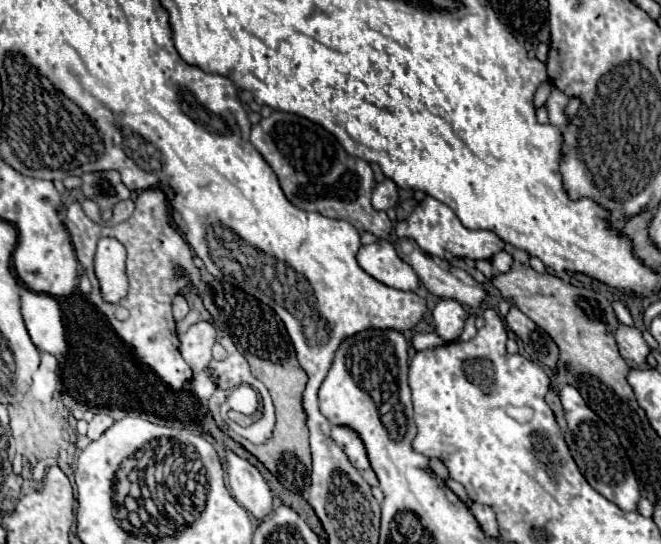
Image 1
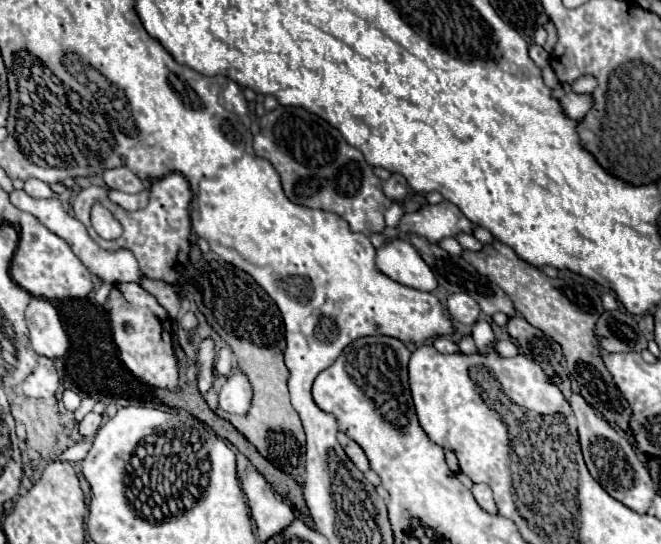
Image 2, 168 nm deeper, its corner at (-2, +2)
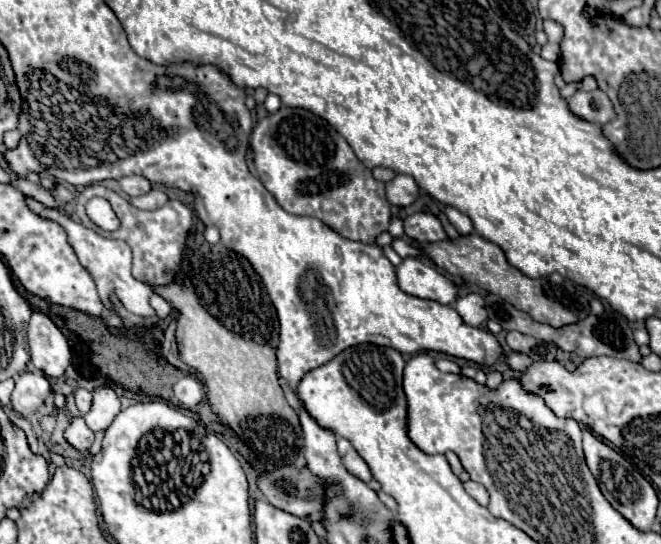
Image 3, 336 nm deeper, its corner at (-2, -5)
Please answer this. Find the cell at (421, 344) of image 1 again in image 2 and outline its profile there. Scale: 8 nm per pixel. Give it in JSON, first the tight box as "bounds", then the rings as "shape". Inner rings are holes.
{"bounds":[433,337,459,353],"shape":[[[437,337],[437,339],[433,341],[433,347],[435,347],[439,353],[459,353],[459,347],[457,347],[453,341],[445,339],[445,337]]]}

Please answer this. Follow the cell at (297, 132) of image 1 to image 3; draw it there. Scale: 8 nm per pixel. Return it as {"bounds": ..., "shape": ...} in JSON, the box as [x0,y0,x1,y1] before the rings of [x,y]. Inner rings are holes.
{"bounds":[251,106,389,244],"shape":[[[281,106],[253,128],[251,144],[259,180],[289,214],[319,218],[345,238],[365,244],[375,244],[375,238],[389,228],[385,184],[371,176],[345,138],[323,118],[309,110]]]}

